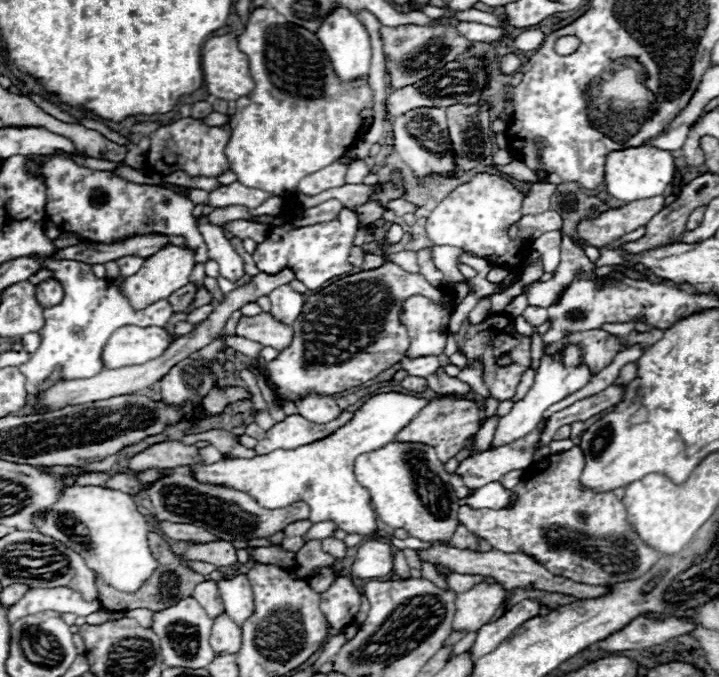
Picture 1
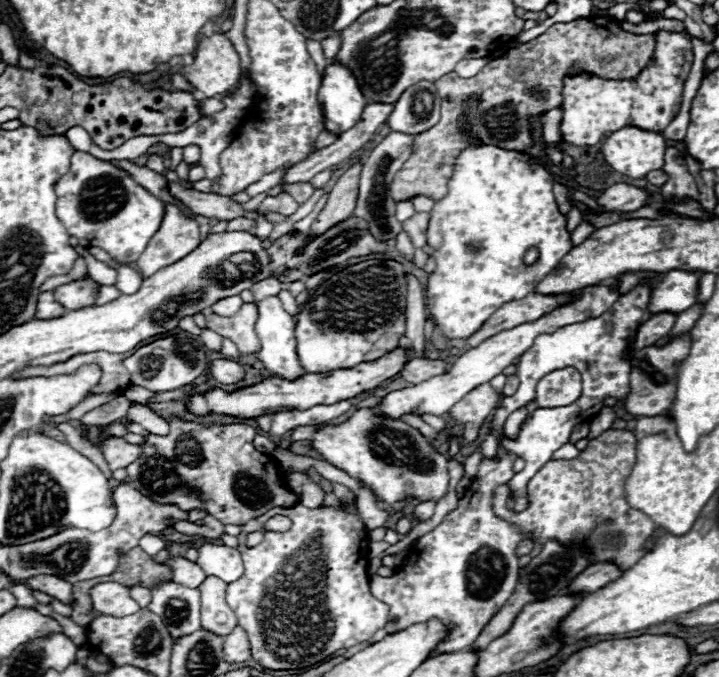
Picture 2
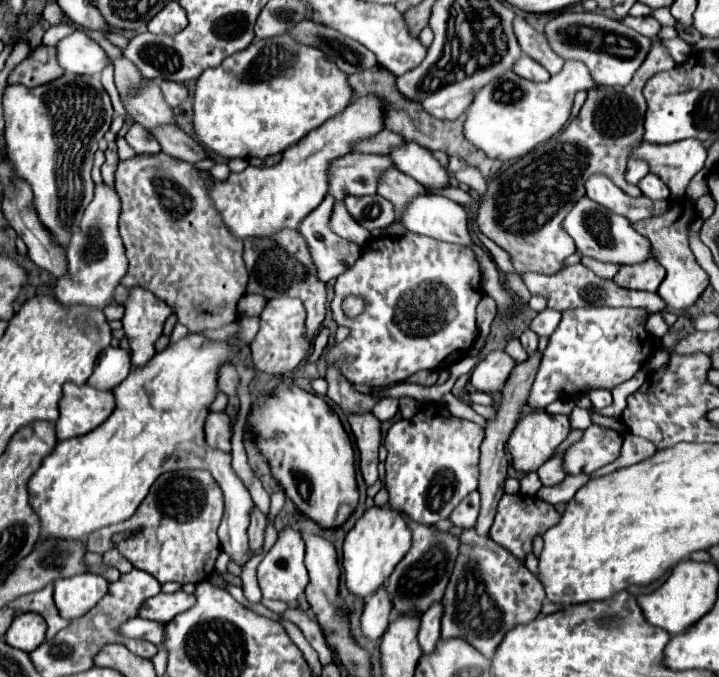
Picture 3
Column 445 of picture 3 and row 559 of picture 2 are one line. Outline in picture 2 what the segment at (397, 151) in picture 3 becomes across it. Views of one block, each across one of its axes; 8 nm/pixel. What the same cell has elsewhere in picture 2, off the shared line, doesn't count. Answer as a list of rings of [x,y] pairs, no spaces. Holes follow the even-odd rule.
[[[182,556],[168,558],[166,566],[172,570],[172,580],[176,580],[178,584],[190,586],[190,588],[198,588],[202,584],[202,580],[206,578],[204,570],[196,562],[190,562]]]

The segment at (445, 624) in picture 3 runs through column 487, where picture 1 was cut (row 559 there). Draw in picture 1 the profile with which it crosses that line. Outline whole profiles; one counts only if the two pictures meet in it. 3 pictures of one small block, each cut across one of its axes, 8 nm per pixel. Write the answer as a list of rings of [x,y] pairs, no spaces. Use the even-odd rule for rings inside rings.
[[[580,446],[572,450],[550,454],[538,462],[532,462],[530,468],[524,470],[522,480],[514,486],[514,492],[520,496],[518,504],[508,510],[490,510],[480,508],[474,510],[470,506],[462,506],[458,520],[470,530],[480,534],[492,548],[502,552],[524,552],[534,556],[546,570],[556,576],[572,578],[574,582],[594,584],[594,586],[610,586],[624,580],[634,580],[646,574],[652,564],[658,560],[658,552],[644,544],[640,536],[628,524],[628,514],[622,504],[612,492],[594,492],[592,488],[584,488],[580,484],[580,474],[586,466],[586,456]]]

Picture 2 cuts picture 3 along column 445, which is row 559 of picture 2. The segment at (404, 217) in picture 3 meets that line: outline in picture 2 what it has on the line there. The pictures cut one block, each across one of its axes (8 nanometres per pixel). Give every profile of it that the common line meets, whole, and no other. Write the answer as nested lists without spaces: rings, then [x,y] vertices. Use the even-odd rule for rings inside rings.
[[[202,544],[198,548],[198,566],[206,574],[214,574],[224,582],[234,582],[242,576],[244,564],[240,558],[240,552],[236,548],[228,548],[222,544]]]

